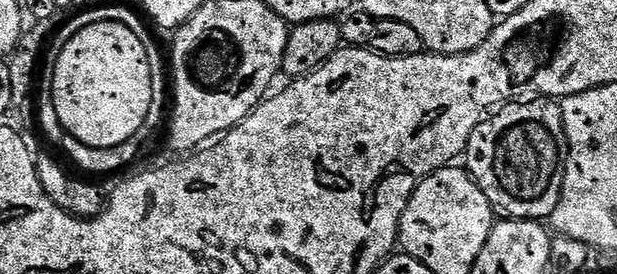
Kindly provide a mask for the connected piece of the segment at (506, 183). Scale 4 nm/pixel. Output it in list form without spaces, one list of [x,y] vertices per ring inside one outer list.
[[[528,99],[500,108],[475,128],[465,150],[465,168],[485,191],[492,209],[511,219],[542,222],[550,218],[561,199],[568,152],[562,104],[555,99]]]

